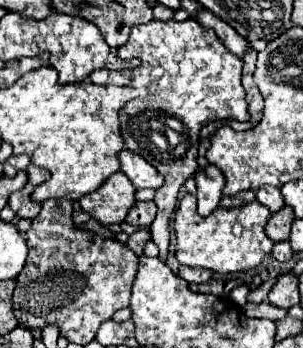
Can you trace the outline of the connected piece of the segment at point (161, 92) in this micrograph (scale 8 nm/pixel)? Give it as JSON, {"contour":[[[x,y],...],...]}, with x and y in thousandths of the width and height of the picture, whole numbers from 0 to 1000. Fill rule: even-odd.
{"contour":[[[624,49],[617,60],[498,55],[479,72],[439,78],[426,124],[393,141],[393,164],[459,164],[465,187],[452,198],[406,204],[307,204],[294,227],[307,239],[380,239],[492,256],[492,273],[472,284],[472,296],[426,296],[399,319],[399,388],[419,411],[419,428],[439,428],[446,440],[479,451],[545,509],[545,537],[518,543],[512,560],[525,606],[518,629],[498,641],[498,675],[512,704],[525,710],[525,739],[551,750],[558,629],[571,618],[597,532],[650,491],[657,376],[683,353],[723,342],[822,348],[809,256],[795,244],[802,175],[762,147],[749,147],[749,135],[729,124],[716,95],[703,95],[703,83],[663,78],[637,49]],[[498,348],[525,348],[538,371],[505,371]],[[558,365],[597,382],[597,417],[564,422],[545,388],[545,371]]]}

